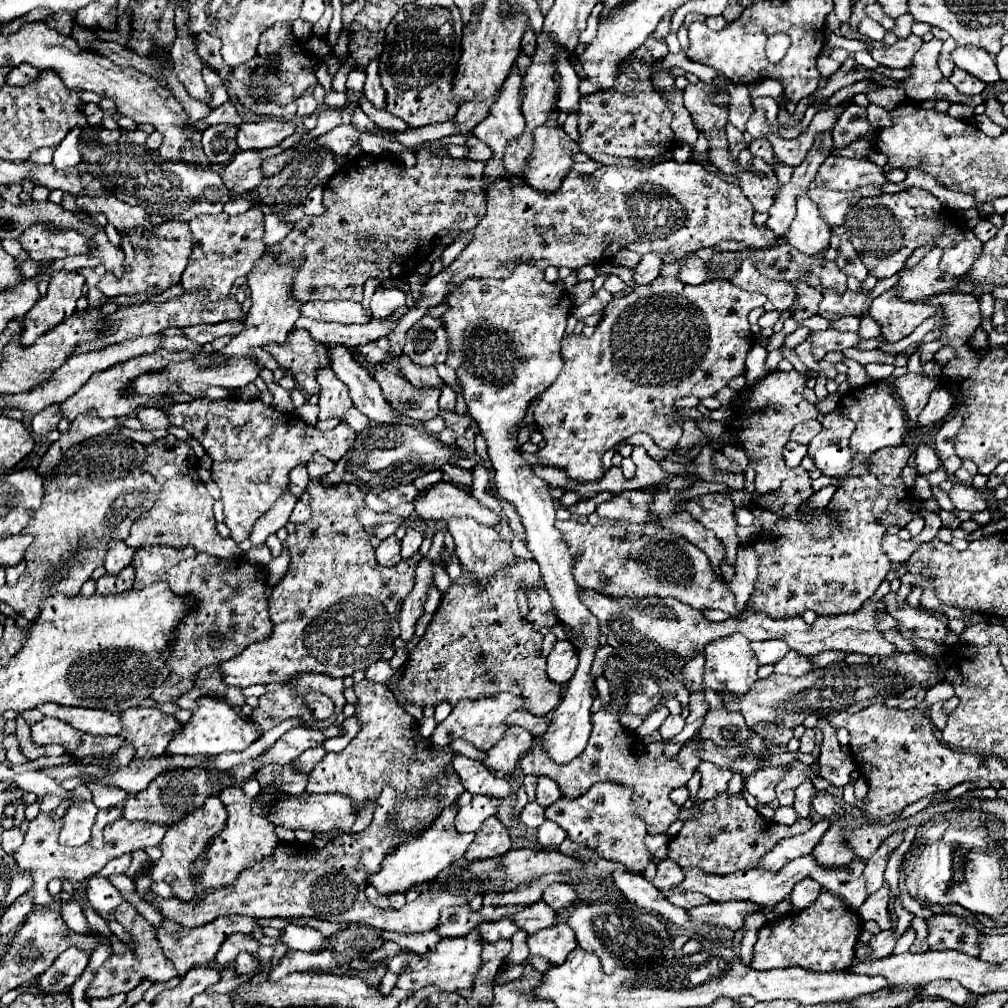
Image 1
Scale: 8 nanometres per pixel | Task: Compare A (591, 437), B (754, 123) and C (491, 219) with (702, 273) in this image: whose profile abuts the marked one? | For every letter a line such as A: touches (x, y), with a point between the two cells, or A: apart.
A: touches (691, 284)
B: apart
C: touches (685, 255)

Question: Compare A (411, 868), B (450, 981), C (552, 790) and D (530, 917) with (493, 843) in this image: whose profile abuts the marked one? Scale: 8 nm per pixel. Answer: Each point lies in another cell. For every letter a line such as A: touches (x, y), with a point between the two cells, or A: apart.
A: touches (470, 844)
B: apart
C: apart
D: apart

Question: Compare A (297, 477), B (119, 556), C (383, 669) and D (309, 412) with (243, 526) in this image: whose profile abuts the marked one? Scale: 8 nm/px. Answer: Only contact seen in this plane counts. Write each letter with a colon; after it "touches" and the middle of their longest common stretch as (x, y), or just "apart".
A: touches (292, 469)
B: apart
C: apart
D: touches (303, 420)

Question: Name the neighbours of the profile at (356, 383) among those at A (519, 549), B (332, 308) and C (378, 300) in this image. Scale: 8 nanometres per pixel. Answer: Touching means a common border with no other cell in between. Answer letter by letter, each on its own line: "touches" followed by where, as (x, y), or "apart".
A: apart
B: apart
C: apart

